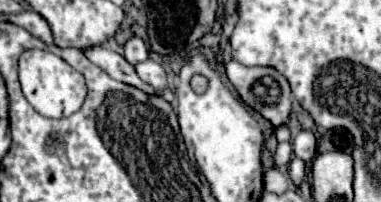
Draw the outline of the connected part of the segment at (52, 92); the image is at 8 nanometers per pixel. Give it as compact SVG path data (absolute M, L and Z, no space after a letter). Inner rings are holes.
M28 50L18 61L19 81L26 100L46 118L66 118L80 110L86 98L86 82L82 74L72 70L62 58L46 50Z

